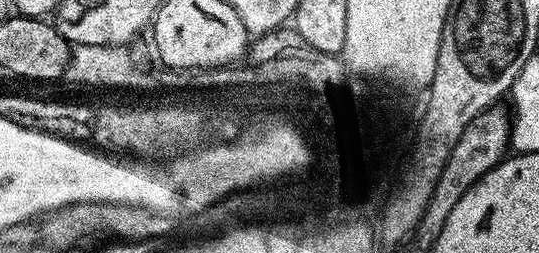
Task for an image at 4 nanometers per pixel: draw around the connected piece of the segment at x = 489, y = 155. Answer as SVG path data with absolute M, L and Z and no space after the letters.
M495 105L489 108L488 113L477 115L464 129L460 141L456 141L456 149L452 149L452 157L448 157L448 165L444 165L444 173L440 173L440 181L436 181L436 189L432 193L432 201L428 201L428 209L424 209L424 217L420 221L417 234L437 237L444 221L448 221L448 213L456 209L456 201L488 173L507 158L511 150L512 115L502 108L502 105Z

